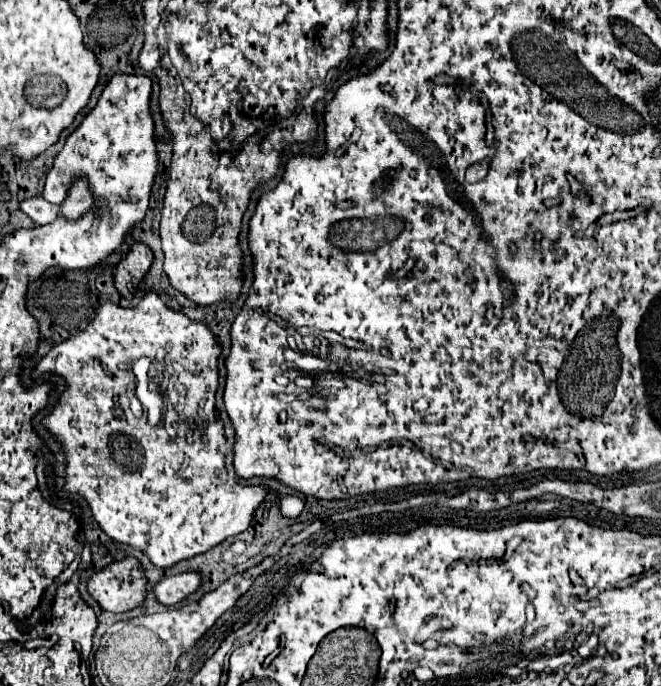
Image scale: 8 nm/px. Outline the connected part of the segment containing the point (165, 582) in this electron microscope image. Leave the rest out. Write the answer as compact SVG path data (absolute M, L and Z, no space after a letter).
M190 570L190 572L178 574L178 576L162 578L154 586L154 592L156 592L156 598L164 606L174 606L174 604L186 600L188 596L192 596L200 586L202 586L202 574Z

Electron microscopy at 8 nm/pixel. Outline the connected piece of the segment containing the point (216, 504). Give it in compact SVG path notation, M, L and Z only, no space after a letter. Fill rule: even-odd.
M148 292L144 296L144 300L136 306L136 308L120 308L116 304L102 304L98 308L98 314L94 318L94 322L80 334L68 338L66 342L60 342L56 344L34 368L34 376L40 376L44 372L54 372L54 374L60 374L64 376L64 380L68 382L68 390L64 392L60 404L56 406L56 410L44 418L44 424L50 428L52 434L56 434L56 438L62 442L64 446L64 452L66 452L66 484L64 488L68 492L78 492L82 494L92 512L94 512L94 520L102 526L102 530L114 538L116 542L122 542L122 544L128 544L132 548L138 548L142 550L150 562L158 568L168 568L168 566L174 566L176 562L180 560L186 560L186 558L192 558L196 554L202 554L206 550L210 550L212 546L220 544L222 540L230 538L230 536L236 536L240 532L244 532L254 516L254 510L258 508L258 504L264 500L266 496L266 488L264 486L240 486L236 484L236 478L232 474L226 472L224 468L224 456L226 456L226 438L224 438L224 428L222 428L222 420L218 418L218 412L214 408L214 394L216 394L216 386L218 386L218 356L220 356L220 348L216 346L216 340L214 336L210 334L210 330L204 326L204 324L196 324L192 320L188 320L184 314L180 312L174 312L170 308L164 306L164 302L158 298L158 294L154 292ZM170 342L170 350L166 352L166 368L162 372L162 378L160 378L160 392L162 396L166 396L166 400L170 400L168 408L174 410L178 414L178 422L168 422L166 414L168 414L168 408L162 412L162 424L158 426L152 426L148 424L148 416L146 412L136 418L130 410L130 396L128 396L128 386L136 382L134 374L128 370L130 364L134 362L134 358L144 358L144 356L154 356L158 352L158 348L164 348L164 344ZM168 464L186 464L182 470L176 470L176 472L168 472Z

